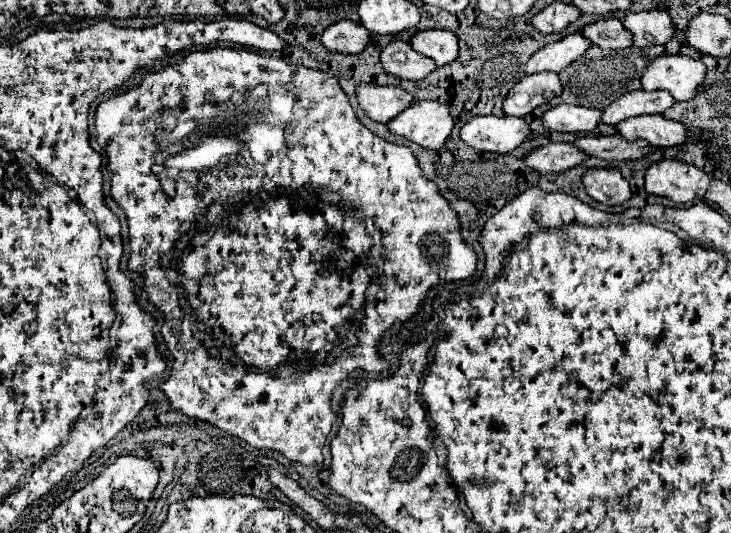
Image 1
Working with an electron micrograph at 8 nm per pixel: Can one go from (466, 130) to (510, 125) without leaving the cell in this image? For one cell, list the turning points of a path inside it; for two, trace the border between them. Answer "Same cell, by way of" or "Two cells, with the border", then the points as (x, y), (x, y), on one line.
Same cell, by way of (474, 128)

